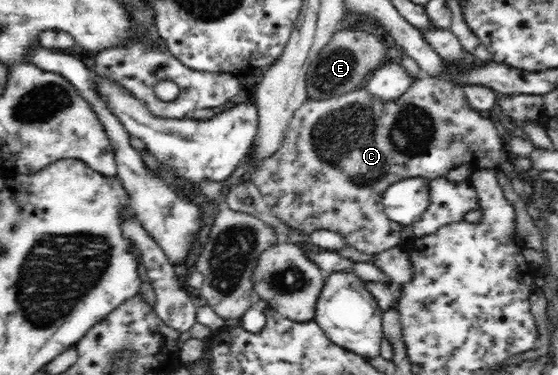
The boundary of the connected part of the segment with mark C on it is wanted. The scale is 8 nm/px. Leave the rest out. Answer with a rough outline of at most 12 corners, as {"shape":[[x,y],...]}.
{"shape":[[446,77],[307,99],[254,171],[272,214],[376,255],[387,186],[497,168]]}

